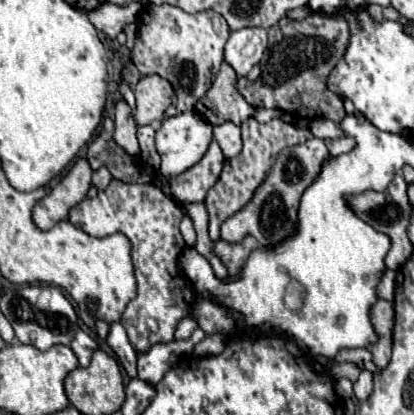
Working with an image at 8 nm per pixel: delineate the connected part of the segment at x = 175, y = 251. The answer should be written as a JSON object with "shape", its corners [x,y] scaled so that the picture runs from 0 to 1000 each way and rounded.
{"shape":[[[283,431],[268,436],[268,446],[254,460],[239,460],[225,480],[200,480],[167,508],[167,533],[186,547],[196,547],[205,561],[225,571],[258,571],[292,561],[316,581],[316,624],[326,643],[326,672],[331,672],[331,711],[316,720],[292,759],[292,783],[307,798],[307,812],[331,851],[355,851],[379,827],[408,827],[418,822],[423,783],[437,764],[457,759],[466,730],[471,730],[471,701],[452,687],[432,653],[432,614],[447,600],[442,566],[432,557],[432,533],[442,523],[442,504],[432,489],[423,489],[413,475],[403,475],[389,455],[360,441],[292,441]]]}

